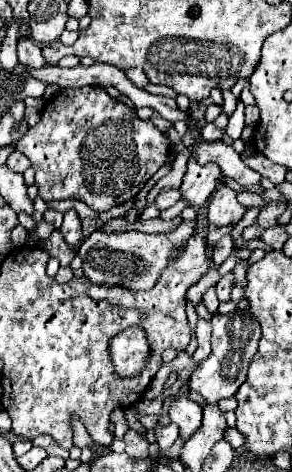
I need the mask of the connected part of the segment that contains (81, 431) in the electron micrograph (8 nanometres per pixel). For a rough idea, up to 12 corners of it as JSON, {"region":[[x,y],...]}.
{"region":[[73,417],[73,441],[79,448],[100,446],[81,421]]}

